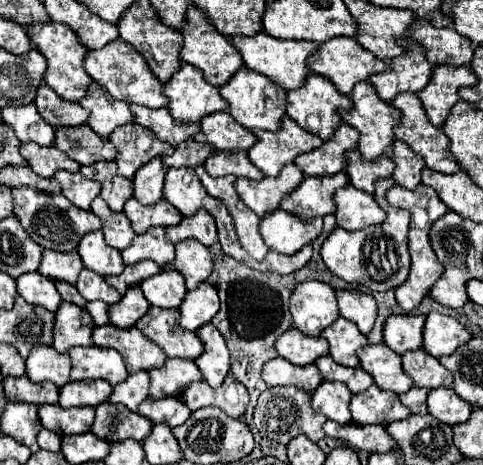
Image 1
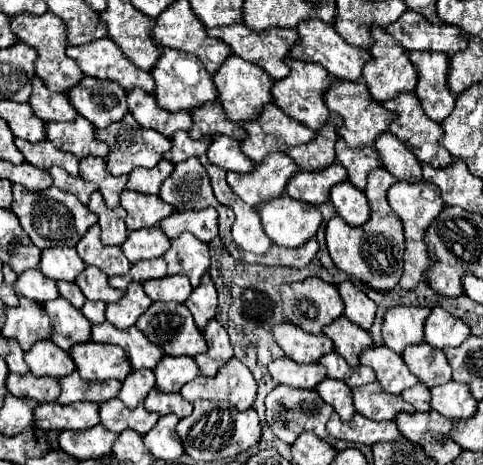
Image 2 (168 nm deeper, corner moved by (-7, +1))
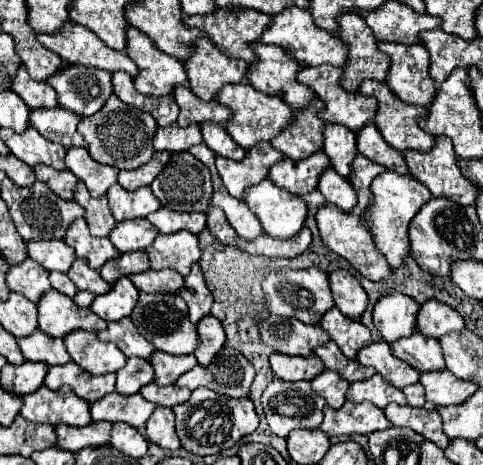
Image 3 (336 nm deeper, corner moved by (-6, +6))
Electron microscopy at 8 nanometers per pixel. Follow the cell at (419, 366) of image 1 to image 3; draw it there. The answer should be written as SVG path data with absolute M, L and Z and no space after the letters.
M414 331L410 337L390 343L390 349L394 357L406 361L420 373L444 369L444 357L442 357L440 343L418 331Z

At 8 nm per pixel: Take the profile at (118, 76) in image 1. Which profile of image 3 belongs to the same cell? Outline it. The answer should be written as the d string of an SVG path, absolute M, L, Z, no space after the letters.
M68 21L54 35L46 35L46 33L38 35L38 41L52 53L60 55L62 61L66 61L66 63L98 67L108 73L126 71L132 77L134 77L134 73L138 75L134 61L126 53L110 49L90 29L86 29L82 25Z

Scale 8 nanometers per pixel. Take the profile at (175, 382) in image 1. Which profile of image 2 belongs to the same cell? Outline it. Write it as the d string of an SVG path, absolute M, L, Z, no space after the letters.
M163 356L153 372L157 378L157 390L161 392L179 392L183 384L195 380L201 374L193 358L171 358L171 356Z

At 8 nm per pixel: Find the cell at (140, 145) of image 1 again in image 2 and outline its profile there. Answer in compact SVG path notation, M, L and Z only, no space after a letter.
M129 114L127 118L103 128L103 130L97 130L97 138L103 140L107 146L109 146L109 156L107 156L107 170L115 176L121 176L121 174L131 174L133 168L137 166L145 166L145 168L153 168L161 158L163 154L171 148L171 142L167 140L167 136L155 132L155 130L145 130L137 124L137 120Z

